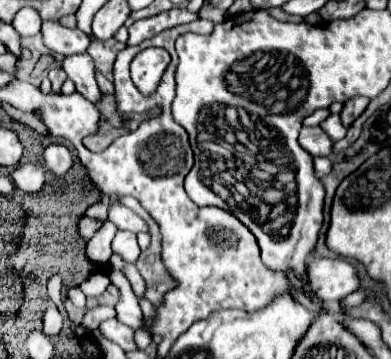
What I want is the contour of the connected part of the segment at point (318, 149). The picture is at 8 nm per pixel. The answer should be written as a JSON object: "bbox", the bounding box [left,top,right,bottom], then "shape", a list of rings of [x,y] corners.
{"bbox":[298,126,334,156],"shape":[[[314,126],[314,128],[302,128],[298,142],[312,156],[330,156],[332,154],[332,144],[334,142],[318,126]]]}

